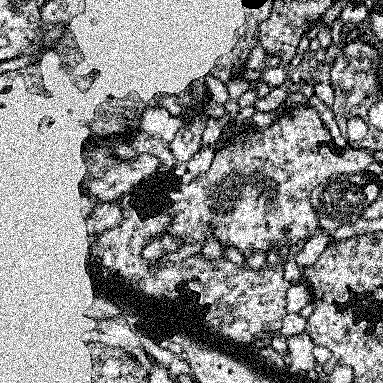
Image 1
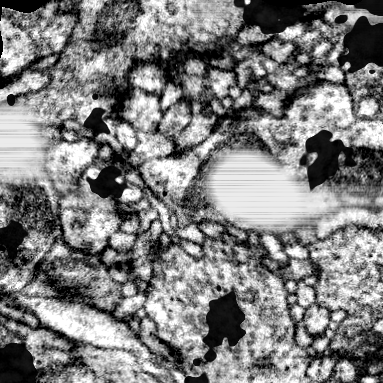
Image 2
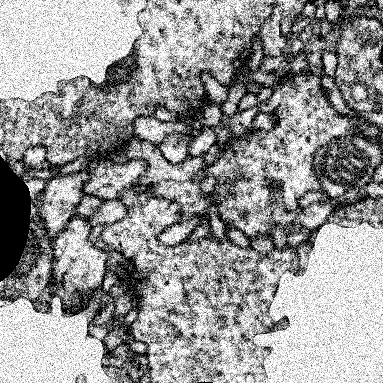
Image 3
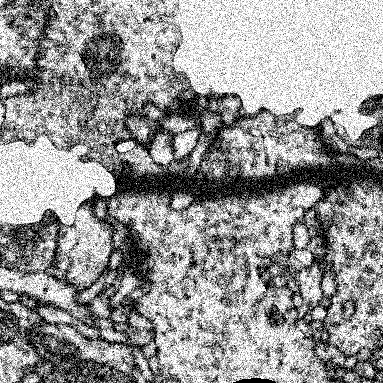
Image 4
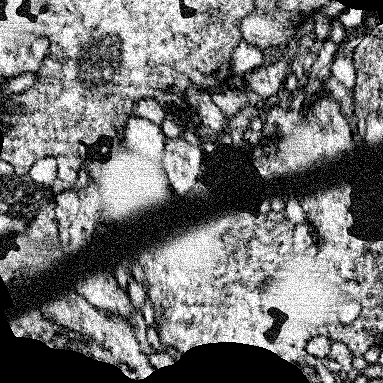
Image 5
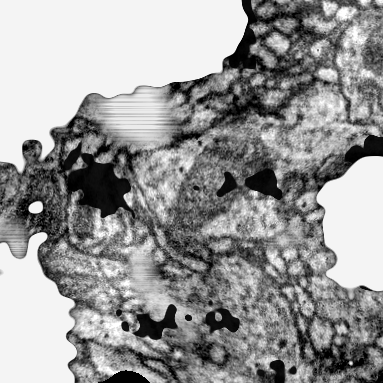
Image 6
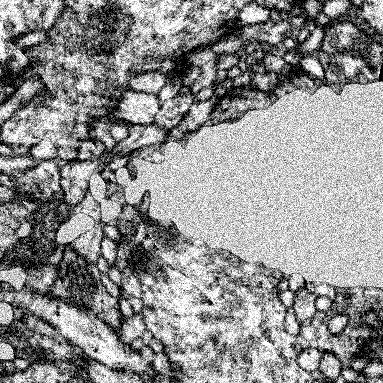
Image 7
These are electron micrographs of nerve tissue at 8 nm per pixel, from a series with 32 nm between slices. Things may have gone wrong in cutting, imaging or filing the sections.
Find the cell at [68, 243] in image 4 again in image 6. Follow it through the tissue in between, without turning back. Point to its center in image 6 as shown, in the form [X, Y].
[93, 219]

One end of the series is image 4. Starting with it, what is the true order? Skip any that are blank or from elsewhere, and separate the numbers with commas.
4, 3, 1, 5, 7, 2, 6

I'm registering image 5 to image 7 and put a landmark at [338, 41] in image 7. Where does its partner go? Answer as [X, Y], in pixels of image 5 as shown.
[379, 34]

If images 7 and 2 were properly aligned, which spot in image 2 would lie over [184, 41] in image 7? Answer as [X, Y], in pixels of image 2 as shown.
[182, 40]

